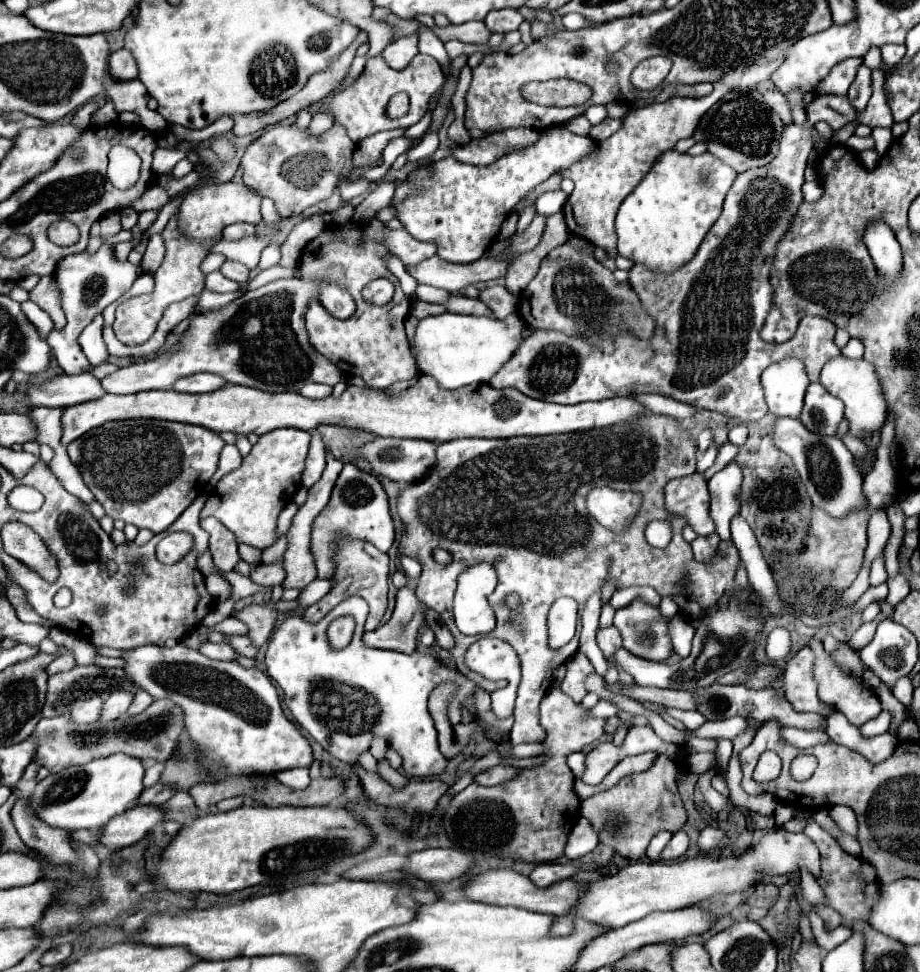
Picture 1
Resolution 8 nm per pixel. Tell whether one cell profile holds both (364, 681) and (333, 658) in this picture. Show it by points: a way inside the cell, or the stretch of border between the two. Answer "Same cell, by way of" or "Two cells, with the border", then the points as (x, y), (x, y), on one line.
Same cell, by way of (350, 665)

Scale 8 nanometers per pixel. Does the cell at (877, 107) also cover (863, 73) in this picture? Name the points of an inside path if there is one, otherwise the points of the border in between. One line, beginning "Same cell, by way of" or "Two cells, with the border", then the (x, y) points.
Two cells, with the border (858, 112), (865, 110), (865, 107), (867, 107), (867, 103), (869, 102), (871, 95), (873, 94), (872, 70)

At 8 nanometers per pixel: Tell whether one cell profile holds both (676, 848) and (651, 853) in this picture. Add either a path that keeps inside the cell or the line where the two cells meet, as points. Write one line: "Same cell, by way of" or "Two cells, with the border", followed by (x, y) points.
Two cells, with the border (660, 860), (661, 851), (667, 846), (667, 843), (671, 840), (671, 837), (674, 834)

